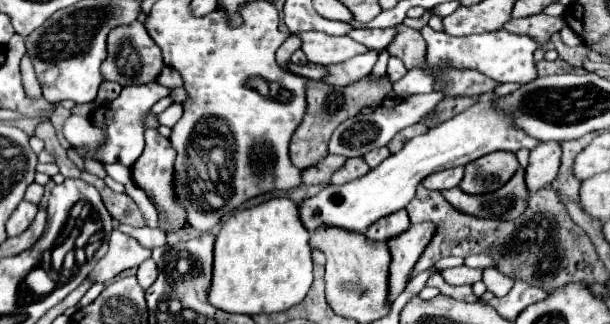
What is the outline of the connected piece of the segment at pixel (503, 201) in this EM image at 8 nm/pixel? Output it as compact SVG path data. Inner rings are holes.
M518 169L504 187L490 195L464 195L458 187L454 187L444 191L444 197L456 209L476 217L500 221L516 219L528 207L528 187L524 183L524 169Z

